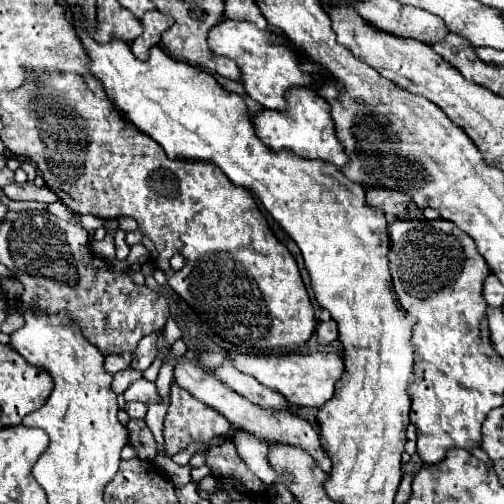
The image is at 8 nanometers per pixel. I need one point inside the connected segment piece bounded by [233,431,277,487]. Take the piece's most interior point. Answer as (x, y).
(253, 451)

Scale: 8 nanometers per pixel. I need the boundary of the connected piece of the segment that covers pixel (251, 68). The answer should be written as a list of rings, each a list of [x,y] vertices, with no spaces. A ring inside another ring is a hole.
[[[225,19],[223,23],[215,25],[209,31],[209,47],[215,55],[223,55],[227,59],[233,59],[241,69],[241,83],[245,85],[245,91],[251,99],[261,103],[265,109],[285,111],[287,109],[287,91],[293,87],[311,87],[313,77],[307,75],[307,71],[301,69],[301,61],[295,55],[295,51],[287,45],[285,39],[281,39],[273,31],[261,31],[253,23],[247,21],[231,21]]]

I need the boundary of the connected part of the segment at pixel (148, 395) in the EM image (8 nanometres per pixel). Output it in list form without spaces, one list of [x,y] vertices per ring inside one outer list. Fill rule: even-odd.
[[[139,379],[139,381],[131,383],[131,387],[127,387],[123,397],[125,397],[125,401],[141,401],[141,403],[157,403],[159,401],[155,383],[147,381],[147,379]]]

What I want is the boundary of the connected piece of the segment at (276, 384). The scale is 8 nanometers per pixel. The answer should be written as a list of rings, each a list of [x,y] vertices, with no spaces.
[[[231,353],[235,367],[251,377],[255,377],[265,387],[281,393],[289,403],[301,407],[321,407],[333,397],[335,383],[341,379],[345,371],[345,363],[337,353],[291,353],[291,355],[267,355],[267,357],[251,357],[251,355],[235,355]]]

